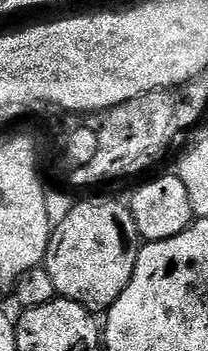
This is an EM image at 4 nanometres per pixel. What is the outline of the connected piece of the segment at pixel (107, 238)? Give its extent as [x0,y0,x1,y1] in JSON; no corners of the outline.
[45,197,140,315]

